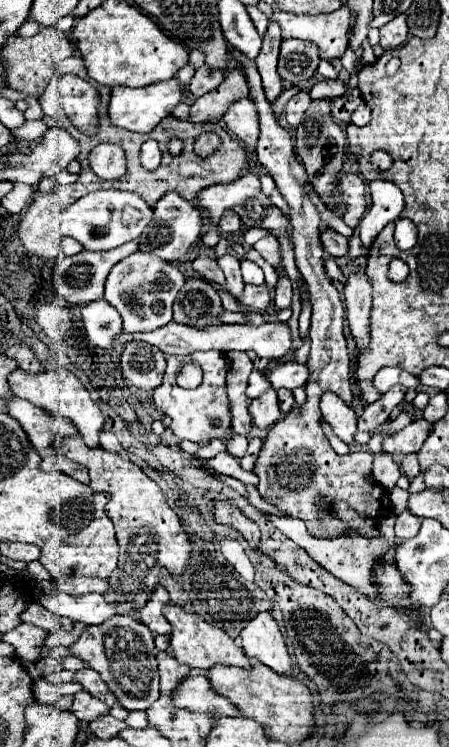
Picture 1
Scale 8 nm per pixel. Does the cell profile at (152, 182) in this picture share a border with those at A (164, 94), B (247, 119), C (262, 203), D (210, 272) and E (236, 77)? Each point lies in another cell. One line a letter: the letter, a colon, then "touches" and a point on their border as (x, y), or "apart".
A: touches (123, 127)
B: touches (241, 143)
C: touches (218, 183)
D: apart
E: touches (203, 122)

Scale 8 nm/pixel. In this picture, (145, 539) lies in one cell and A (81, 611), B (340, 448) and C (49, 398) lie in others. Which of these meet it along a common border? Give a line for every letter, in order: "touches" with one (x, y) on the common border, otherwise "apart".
A: touches (108, 602)
B: apart
C: touches (85, 443)

